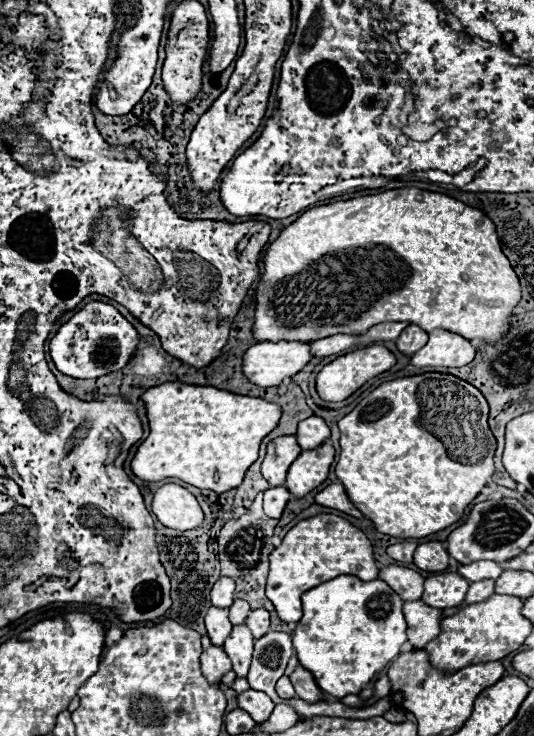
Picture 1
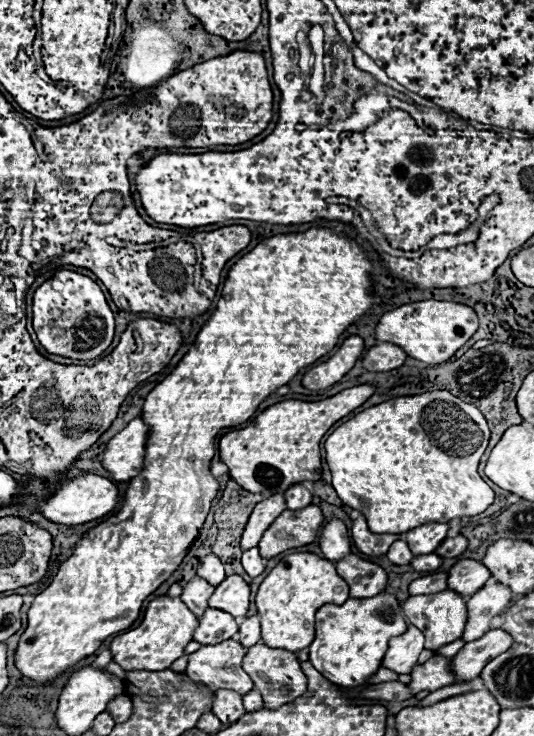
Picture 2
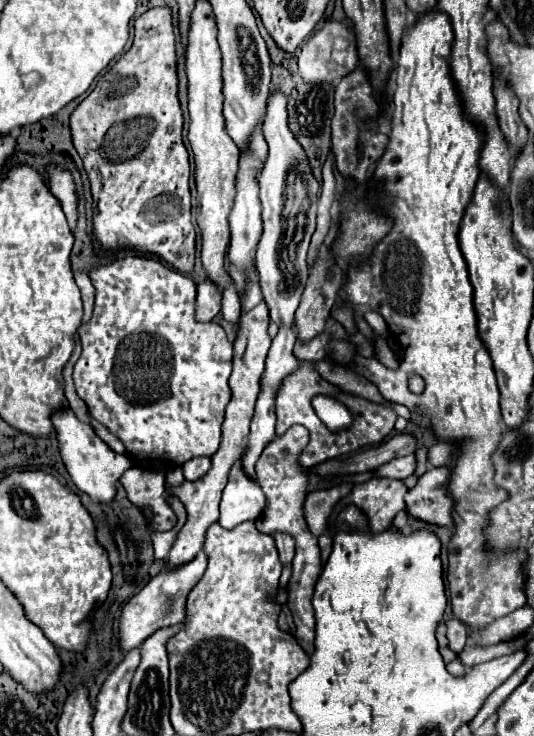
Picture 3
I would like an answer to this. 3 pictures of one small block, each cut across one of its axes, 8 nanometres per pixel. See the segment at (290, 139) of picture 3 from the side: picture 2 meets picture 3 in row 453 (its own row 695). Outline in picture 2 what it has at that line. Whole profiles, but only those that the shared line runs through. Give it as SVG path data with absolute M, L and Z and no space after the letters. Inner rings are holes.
M250 690L250 692L244 696L244 708L246 708L246 712L254 712L254 710L264 708L262 694L260 694L258 690Z

